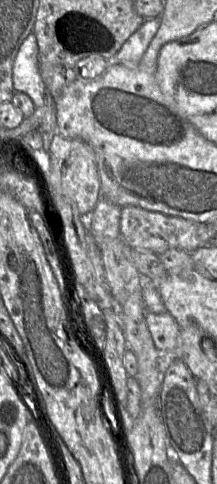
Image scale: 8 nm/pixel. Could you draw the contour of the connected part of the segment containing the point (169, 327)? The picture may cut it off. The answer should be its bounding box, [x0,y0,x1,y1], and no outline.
[145,311,180,351]

